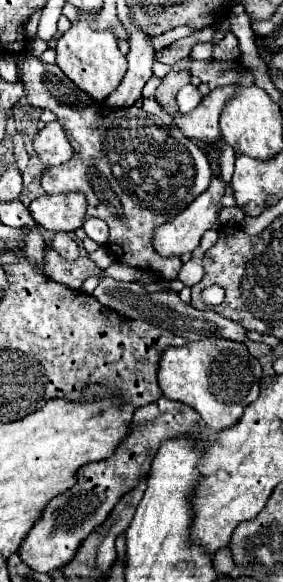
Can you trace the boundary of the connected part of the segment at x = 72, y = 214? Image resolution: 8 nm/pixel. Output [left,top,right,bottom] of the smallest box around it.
[30,193,86,231]

